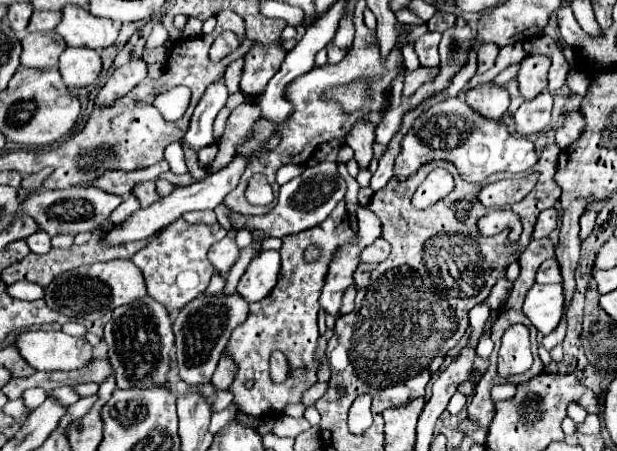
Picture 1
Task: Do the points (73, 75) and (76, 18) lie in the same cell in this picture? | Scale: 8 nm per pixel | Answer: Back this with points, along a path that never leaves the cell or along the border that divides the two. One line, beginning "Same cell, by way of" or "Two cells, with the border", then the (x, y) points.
Two cells, with the border (67, 47), (87, 47), (88, 49), (95, 49), (100, 52)

